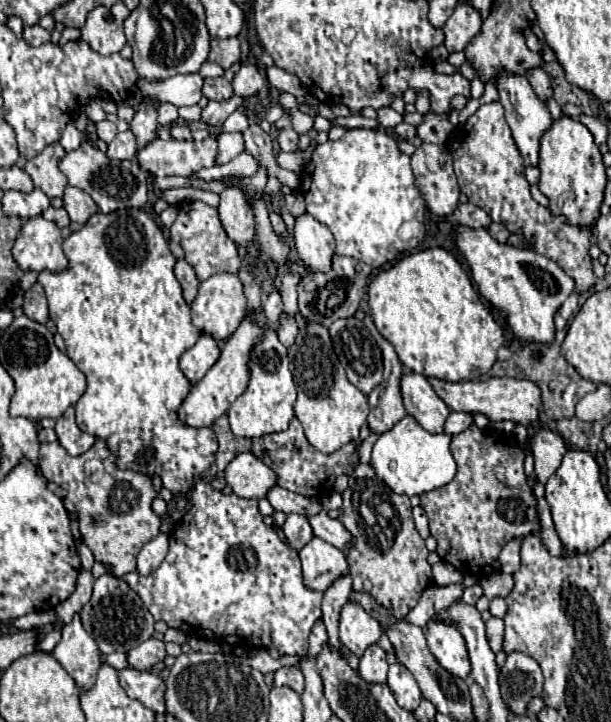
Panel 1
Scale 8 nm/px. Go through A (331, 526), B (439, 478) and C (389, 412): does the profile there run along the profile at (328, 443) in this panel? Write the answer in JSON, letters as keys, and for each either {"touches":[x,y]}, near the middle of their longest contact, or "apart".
{"A":"apart","B":"apart","C":{"touches":[368,411]}}

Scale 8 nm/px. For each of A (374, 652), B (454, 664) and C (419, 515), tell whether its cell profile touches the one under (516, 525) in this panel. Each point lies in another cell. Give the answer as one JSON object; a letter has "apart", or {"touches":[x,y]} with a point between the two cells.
{"A":"apart","B":"apart","C":{"touches":[427,519]}}

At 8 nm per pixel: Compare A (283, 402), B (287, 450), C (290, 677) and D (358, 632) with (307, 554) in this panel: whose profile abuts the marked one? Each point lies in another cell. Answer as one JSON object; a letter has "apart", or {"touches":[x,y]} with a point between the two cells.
{"A":"apart","B":"apart","C":"apart","D":"apart"}

